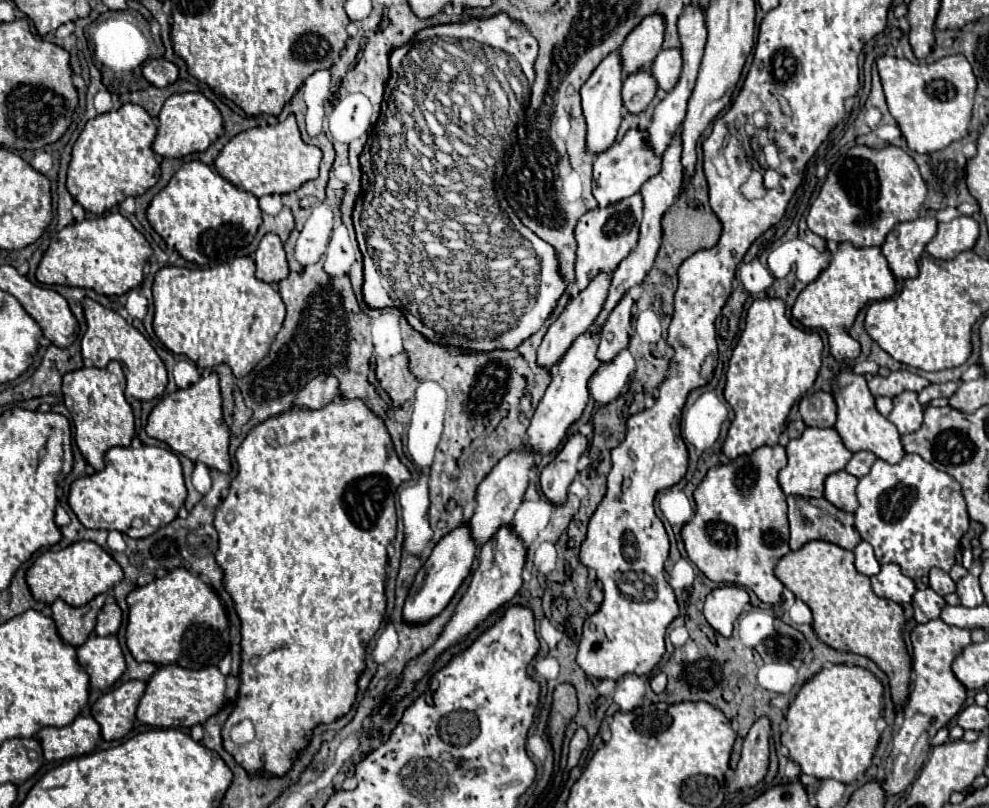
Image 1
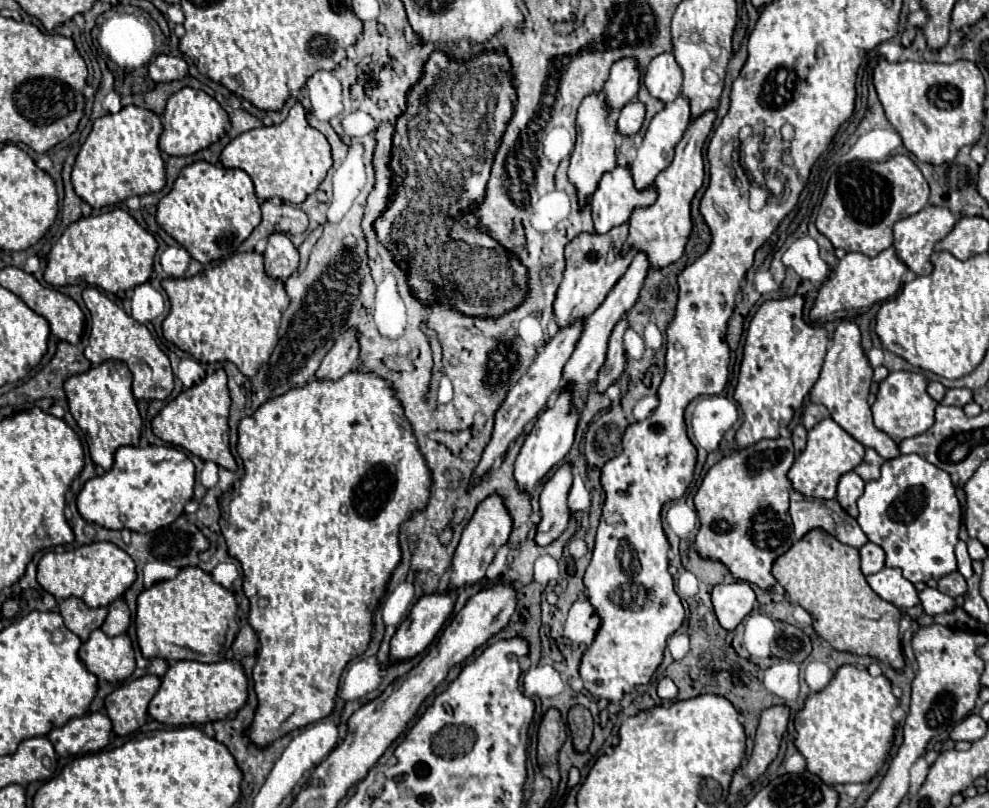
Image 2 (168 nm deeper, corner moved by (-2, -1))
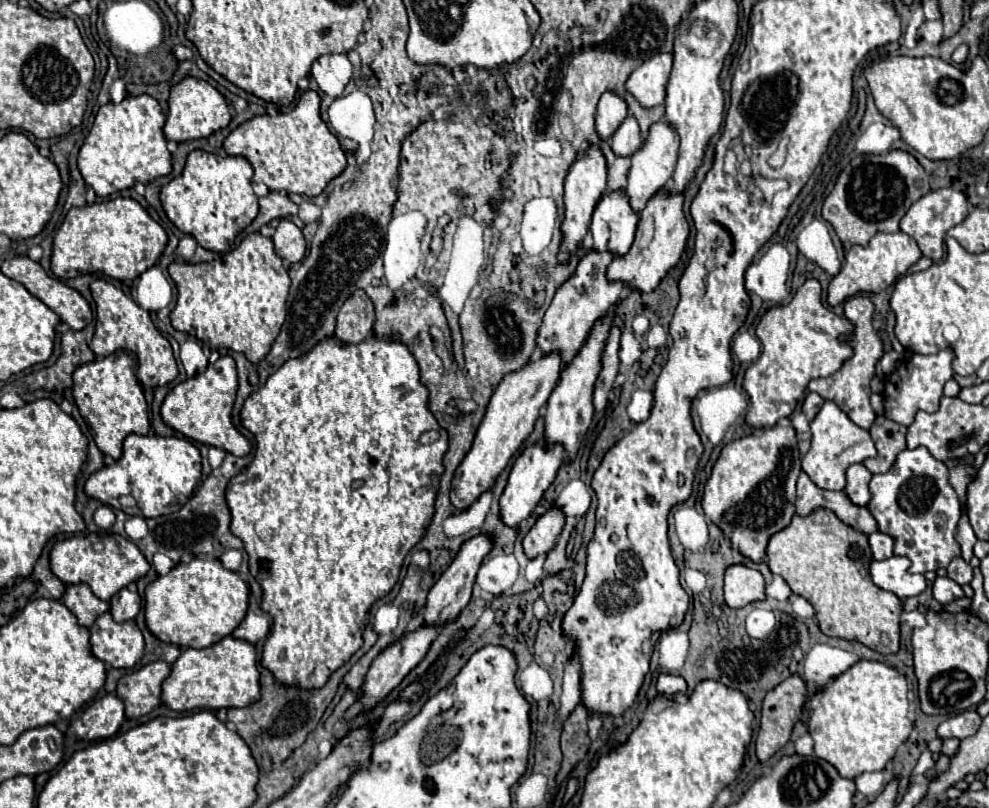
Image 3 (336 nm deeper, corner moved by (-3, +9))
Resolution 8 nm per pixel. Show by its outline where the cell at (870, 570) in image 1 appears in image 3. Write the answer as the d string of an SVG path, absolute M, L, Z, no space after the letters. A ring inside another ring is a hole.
M883 532L869 534L869 546L871 546L873 560L885 560L885 558L893 556L893 540L891 540L891 536L887 536Z

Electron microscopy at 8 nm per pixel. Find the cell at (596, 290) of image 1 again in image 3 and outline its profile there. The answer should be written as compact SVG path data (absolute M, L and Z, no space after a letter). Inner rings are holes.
M551 352L551 354L541 354L537 360L527 362L521 370L503 376L503 380L499 382L489 400L485 418L477 430L471 450L463 458L463 464L459 464L459 468L455 470L455 478L451 484L451 502L457 510L469 508L479 498L479 494L483 494L487 488L493 486L495 478L507 466L509 458L533 432L535 420L539 418L539 408L547 402L551 390L555 388L559 372L561 372L561 356L559 352Z

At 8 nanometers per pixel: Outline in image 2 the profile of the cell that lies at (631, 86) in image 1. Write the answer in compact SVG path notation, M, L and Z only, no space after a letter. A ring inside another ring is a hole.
M638 100L630 102L626 108L622 108L618 116L618 134L622 136L638 134L642 120L644 120L644 104L640 104Z

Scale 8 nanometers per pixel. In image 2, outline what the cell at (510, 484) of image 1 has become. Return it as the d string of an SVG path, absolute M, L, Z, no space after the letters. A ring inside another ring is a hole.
M488 496L478 506L470 524L462 532L462 540L460 540L456 554L454 554L454 560L452 560L452 574L450 574L448 588L458 590L462 586L474 586L476 582L480 582L486 574L488 564L494 560L496 552L500 550L500 546L504 546L508 542L510 530L512 530L512 518L510 518L508 510L504 508L502 498L500 496Z

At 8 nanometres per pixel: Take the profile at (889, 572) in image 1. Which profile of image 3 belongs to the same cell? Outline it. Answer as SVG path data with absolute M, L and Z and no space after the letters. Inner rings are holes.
M891 556L881 562L871 562L869 574L871 580L893 594L897 594L901 600L909 596L917 596L925 590L925 578L923 574L913 574L911 570L911 560L901 558L901 556Z

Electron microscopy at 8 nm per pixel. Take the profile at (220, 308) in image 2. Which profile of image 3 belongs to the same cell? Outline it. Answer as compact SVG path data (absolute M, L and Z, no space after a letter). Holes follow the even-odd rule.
M249 234L235 250L219 254L213 262L173 262L167 270L177 286L177 304L169 314L175 330L197 338L207 348L241 352L253 364L267 356L285 322L285 300L291 286L271 238Z

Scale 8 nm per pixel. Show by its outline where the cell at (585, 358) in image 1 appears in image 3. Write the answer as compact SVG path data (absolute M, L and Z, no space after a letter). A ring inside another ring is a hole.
M543 440L525 446L525 450L517 456L511 474L509 474L509 482L505 486L505 492L499 500L501 504L501 518L507 526L519 526L525 518L529 518L529 514L533 512L533 508L537 506L537 502L541 500L543 492L549 488L549 484L553 482L561 462L565 460L565 448L563 444L549 444L545 446Z

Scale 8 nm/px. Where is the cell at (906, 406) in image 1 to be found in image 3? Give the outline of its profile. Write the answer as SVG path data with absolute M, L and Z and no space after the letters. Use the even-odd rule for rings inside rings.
M943 350L933 356L913 354L911 358L903 360L899 364L899 368L885 380L885 386L883 386L883 410L885 412L883 412L883 416L901 426L909 426L919 410L925 410L931 414L937 412L939 400L943 396L943 384L953 376L951 360L953 360L951 350Z

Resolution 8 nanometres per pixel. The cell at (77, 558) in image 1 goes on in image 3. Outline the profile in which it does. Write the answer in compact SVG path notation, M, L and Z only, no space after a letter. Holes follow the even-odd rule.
M91 534L91 542L97 538L103 540L103 544L105 544L103 552L89 550L85 536L71 536L67 540L55 542L51 548L51 554L49 554L49 566L51 566L51 572L63 584L87 582L97 598L111 600L111 596L115 596L115 592L119 592L121 588L129 586L131 582L143 578L149 572L149 562L145 560L145 556L139 552L139 548L131 540L127 540L119 534Z

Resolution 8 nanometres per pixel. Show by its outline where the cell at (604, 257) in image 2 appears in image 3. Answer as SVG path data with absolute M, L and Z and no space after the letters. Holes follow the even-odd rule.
M589 250L577 264L575 272L571 274L571 278L559 286L559 290L553 296L551 306L545 312L543 324L539 328L539 336L537 336L537 346L543 352L559 352L563 356L563 364L569 362L577 350L581 348L581 344L585 342L591 324L605 316L607 310L619 300L623 284L619 280L609 280L607 278L607 266L613 260L613 252L597 252L597 250Z

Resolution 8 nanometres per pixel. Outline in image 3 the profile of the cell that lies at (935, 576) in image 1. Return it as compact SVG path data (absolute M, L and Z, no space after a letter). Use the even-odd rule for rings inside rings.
M955 558L947 566L947 576L963 586L963 584L969 584L973 580L973 570L971 570L971 566L963 558Z

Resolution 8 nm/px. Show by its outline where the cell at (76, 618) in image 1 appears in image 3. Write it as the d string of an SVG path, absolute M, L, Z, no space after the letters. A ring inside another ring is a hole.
M87 584L69 586L63 596L63 604L75 614L79 624L87 626L87 628L95 622L97 616L101 616L103 612L109 610L109 602L99 600Z

